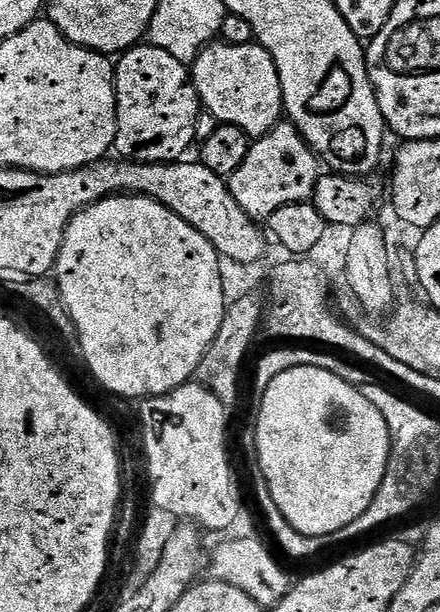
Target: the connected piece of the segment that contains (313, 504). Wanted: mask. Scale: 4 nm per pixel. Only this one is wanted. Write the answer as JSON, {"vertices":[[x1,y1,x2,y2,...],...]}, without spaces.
{"vertices":[[313,366,290,368,285,370,285,374,277,374,277,378,273,378,273,382,269,382,269,386,262,389,261,396,263,396,263,401,259,404,259,421,255,424,255,452,259,455,259,468,263,471,264,482,267,483,264,484,265,491,271,495,273,502,277,502,277,510,281,510,281,514,287,519,289,526,293,526,293,530,306,536,334,537,342,533,345,526,349,526,354,520,361,518,365,510,369,510,385,478,385,470,391,453,391,435,381,410,377,410,377,406,373,406,373,402,369,402,369,398,365,398,363,391,356,385,337,378,337,374,329,374,329,370,321,370]]}

